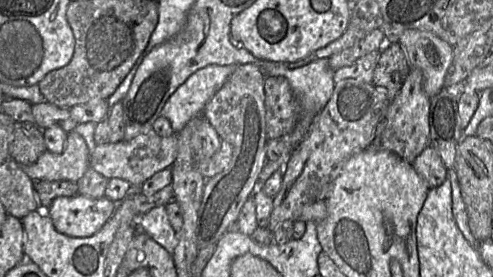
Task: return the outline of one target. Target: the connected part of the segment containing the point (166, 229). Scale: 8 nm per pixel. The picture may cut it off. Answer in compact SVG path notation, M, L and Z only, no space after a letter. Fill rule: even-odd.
M159 205L138 217L138 227L149 234L170 254L177 244L177 234L169 223L165 206Z

